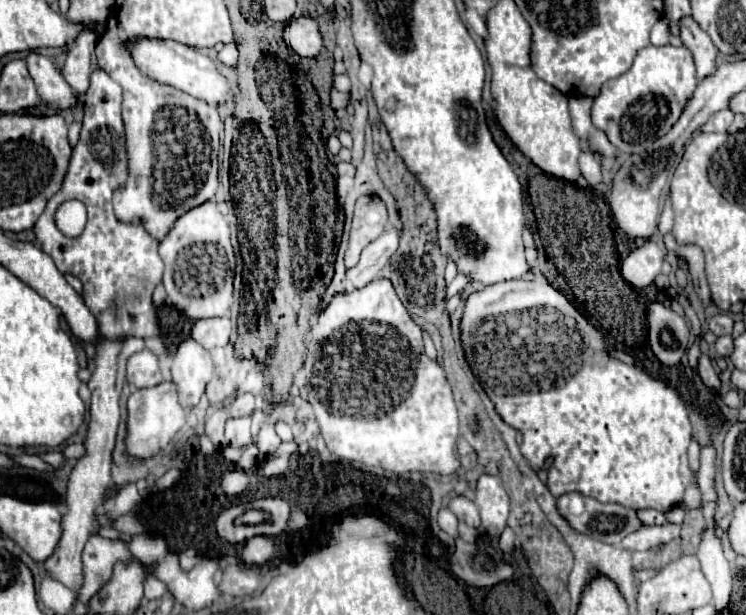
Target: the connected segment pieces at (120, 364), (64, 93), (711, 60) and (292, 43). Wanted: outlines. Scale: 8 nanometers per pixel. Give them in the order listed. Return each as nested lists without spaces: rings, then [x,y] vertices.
[[[129,337],[125,341],[107,341],[101,339],[97,345],[97,359],[93,363],[93,375],[89,379],[91,389],[91,407],[89,407],[89,425],[85,439],[85,455],[73,467],[67,481],[67,501],[61,519],[61,539],[53,551],[53,555],[43,563],[49,577],[61,581],[71,591],[81,587],[81,549],[91,535],[99,531],[99,519],[95,509],[105,501],[107,491],[111,487],[111,451],[115,447],[115,433],[119,425],[119,395],[125,383],[125,363],[129,355],[143,351],[145,341],[137,337]]]
[[[29,53],[25,65],[37,85],[39,97],[53,109],[65,109],[75,103],[75,91],[63,79],[61,71],[53,67],[51,59],[39,53]]]
[[[691,17],[679,19],[679,31],[681,31],[681,41],[683,45],[693,53],[695,67],[697,67],[697,77],[707,77],[715,69],[715,55],[717,49],[709,35],[693,21]]]
[[[301,15],[301,17],[293,19],[283,29],[283,41],[289,49],[293,49],[303,59],[317,57],[323,47],[317,19],[309,17],[309,15]]]

